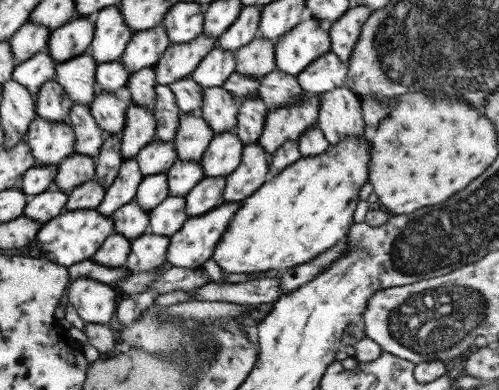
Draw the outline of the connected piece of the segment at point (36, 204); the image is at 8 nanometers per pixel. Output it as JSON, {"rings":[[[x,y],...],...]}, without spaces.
{"rings":[[[45,190],[39,195],[33,195],[28,198],[22,215],[34,219],[36,223],[43,224],[48,219],[52,219],[63,211],[64,204],[67,200],[67,193],[59,190]]]}

